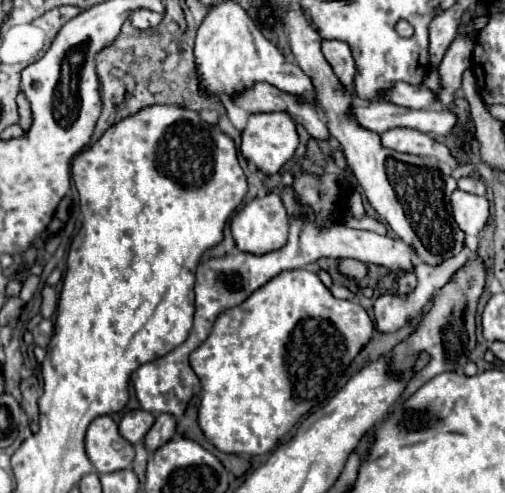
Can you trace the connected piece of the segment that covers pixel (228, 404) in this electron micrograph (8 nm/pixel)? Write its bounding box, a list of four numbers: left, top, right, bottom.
[190,268,374,454]

